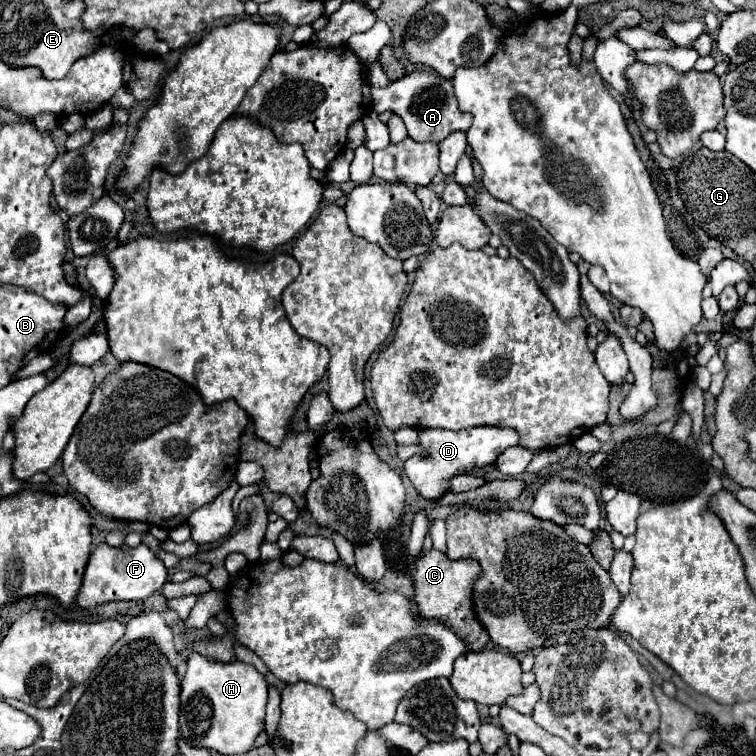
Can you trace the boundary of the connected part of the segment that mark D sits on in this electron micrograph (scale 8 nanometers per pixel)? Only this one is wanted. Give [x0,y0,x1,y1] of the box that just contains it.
[404,427,520,502]

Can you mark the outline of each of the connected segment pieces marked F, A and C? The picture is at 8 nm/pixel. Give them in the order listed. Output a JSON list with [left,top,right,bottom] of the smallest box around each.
[[76,543,168,611],[372,71,472,141],[414,549,490,651]]

